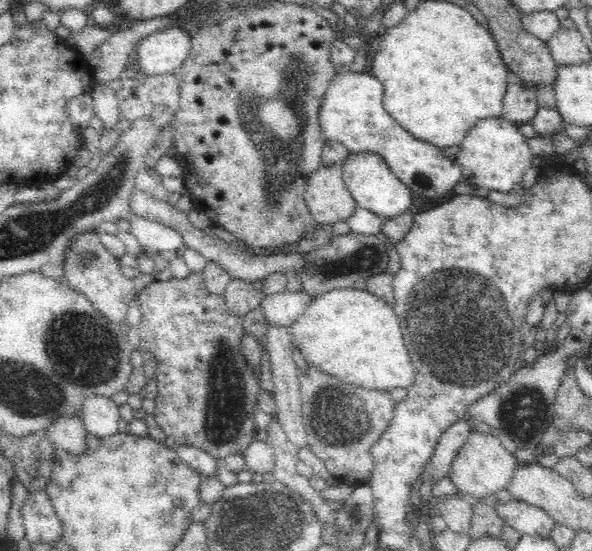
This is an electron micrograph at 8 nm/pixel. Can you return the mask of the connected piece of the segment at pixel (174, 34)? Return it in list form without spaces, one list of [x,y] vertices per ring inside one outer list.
[[[176,24],[144,37],[134,54],[140,70],[150,76],[174,73],[190,56],[191,34]]]

